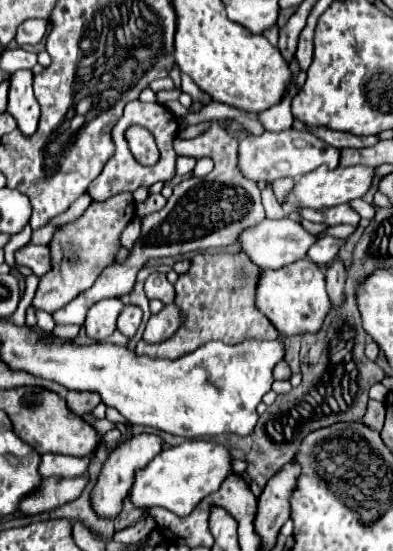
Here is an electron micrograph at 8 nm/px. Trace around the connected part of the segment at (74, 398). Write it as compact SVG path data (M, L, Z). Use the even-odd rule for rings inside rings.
M66 393L66 403L76 415L82 415L92 411L100 403L100 397L96 397L96 393Z

